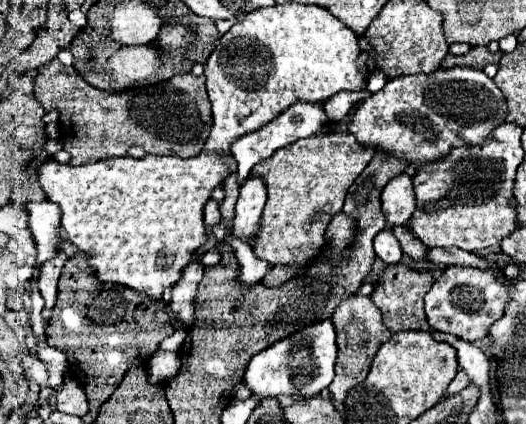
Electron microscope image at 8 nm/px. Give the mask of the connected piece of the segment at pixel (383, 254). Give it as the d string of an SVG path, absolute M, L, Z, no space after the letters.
M388 229L380 231L380 233L374 237L374 251L376 251L376 255L378 255L386 265L396 265L396 263L400 263L400 257L402 257L400 243L396 241L396 237L394 237Z

